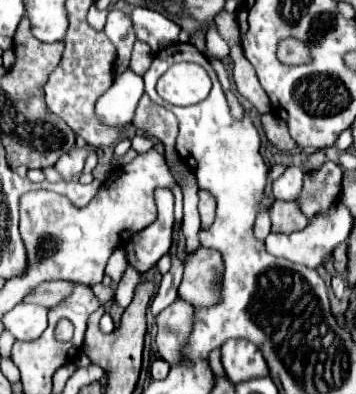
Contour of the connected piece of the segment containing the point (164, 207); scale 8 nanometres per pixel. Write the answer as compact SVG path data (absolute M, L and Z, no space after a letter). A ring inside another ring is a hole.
M156 190L156 206L158 218L138 232L128 244L128 262L142 274L156 266L156 262L170 250L172 246L172 226L174 226L174 196L170 190Z

